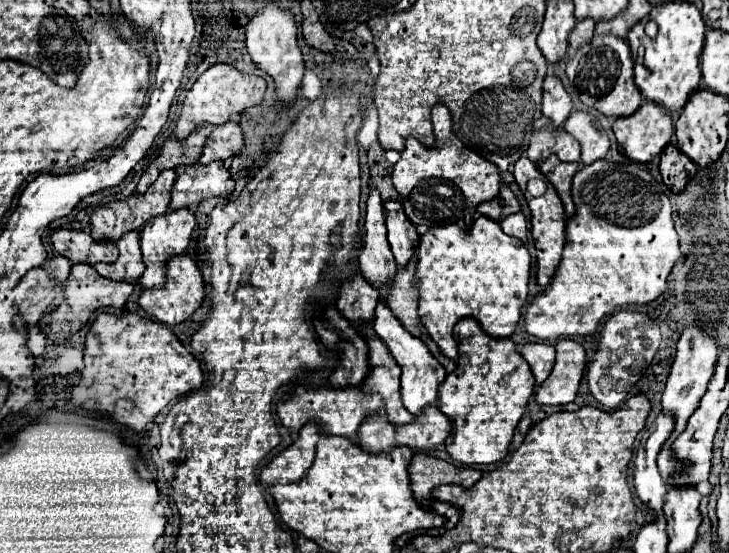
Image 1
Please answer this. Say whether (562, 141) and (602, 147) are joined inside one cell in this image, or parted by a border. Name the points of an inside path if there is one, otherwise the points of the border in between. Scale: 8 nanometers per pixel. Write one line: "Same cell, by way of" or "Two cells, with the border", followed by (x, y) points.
Two cells, with the border (564, 126), (565, 131), (567, 131), (567, 133), (570, 133), (579, 142), (579, 145), (581, 145), (580, 162)

